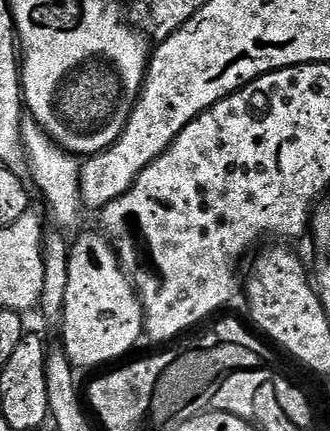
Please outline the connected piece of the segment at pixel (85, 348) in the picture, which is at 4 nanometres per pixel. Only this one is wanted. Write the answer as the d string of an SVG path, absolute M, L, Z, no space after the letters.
M103 234L80 235L76 244L71 244L63 331L64 352L76 369L115 364L144 335L144 308L132 282L124 275L112 244Z

